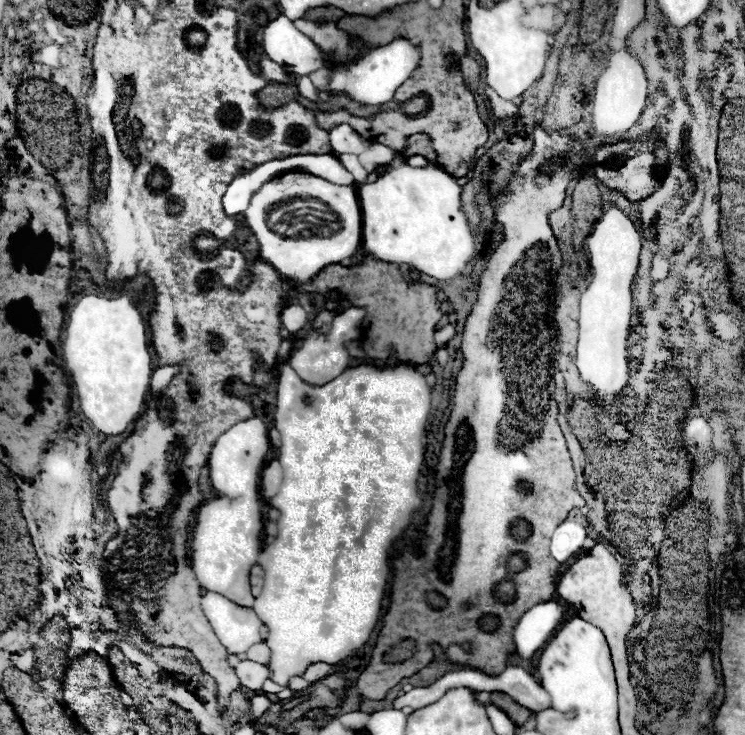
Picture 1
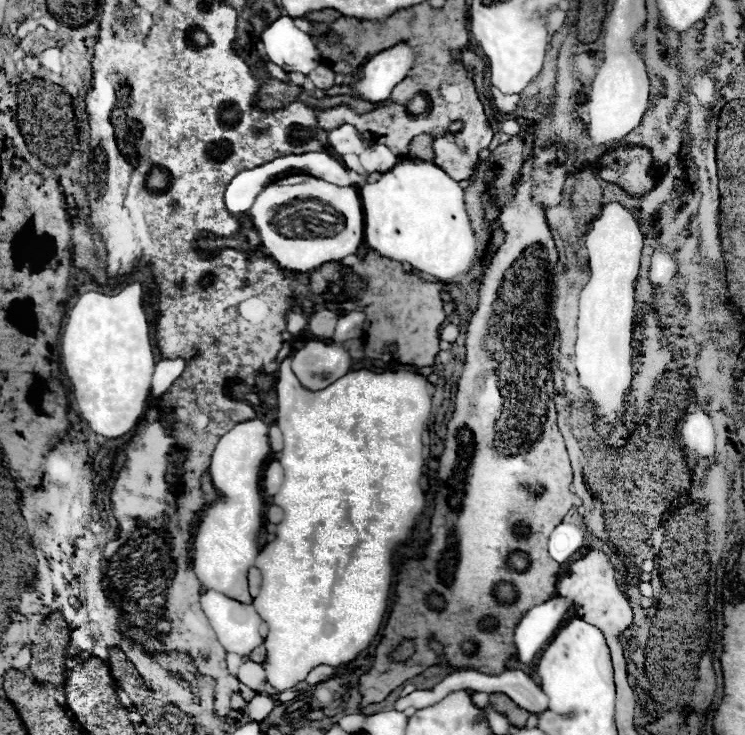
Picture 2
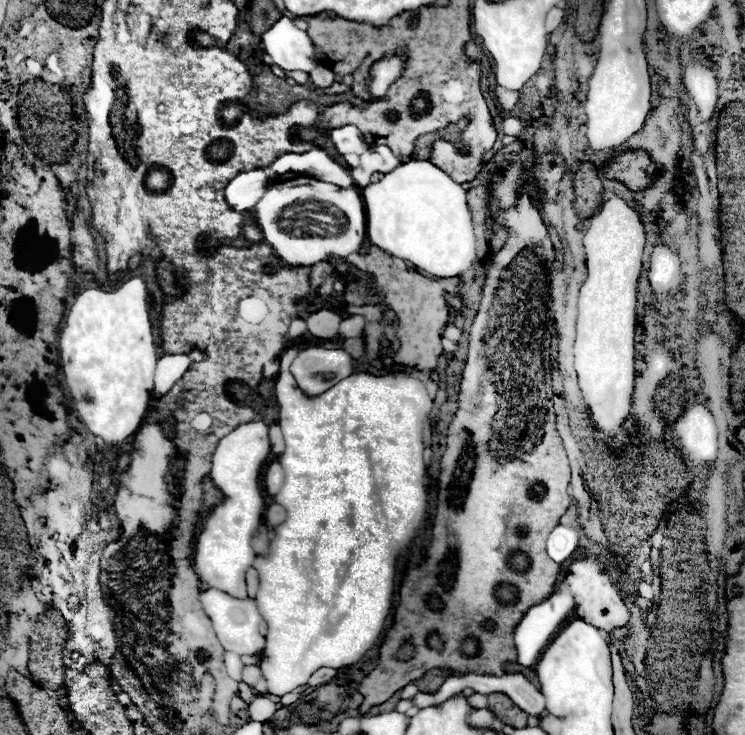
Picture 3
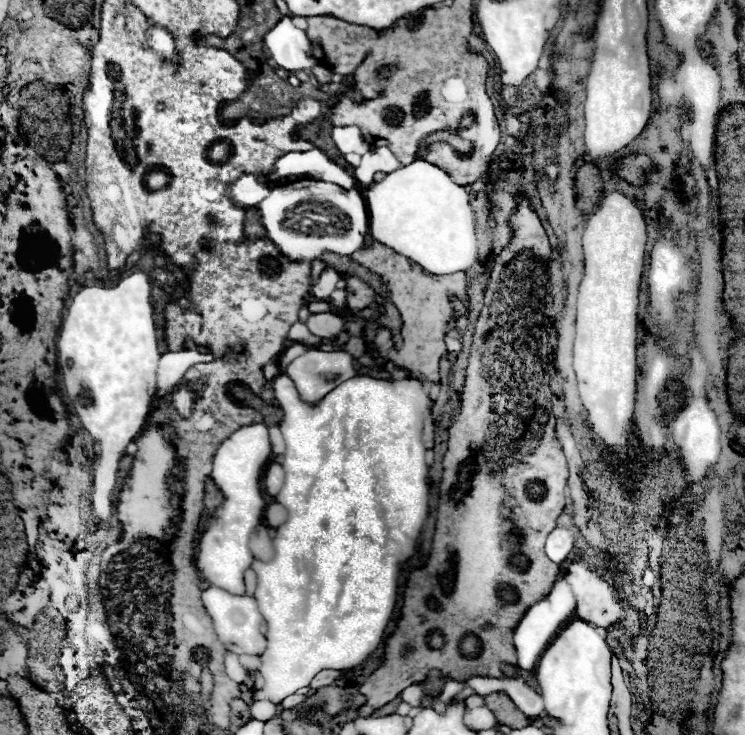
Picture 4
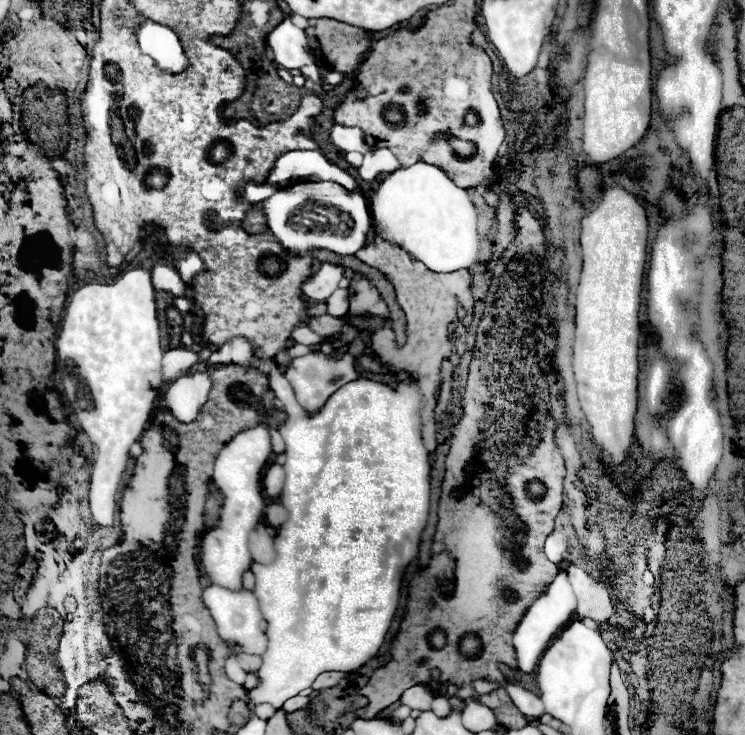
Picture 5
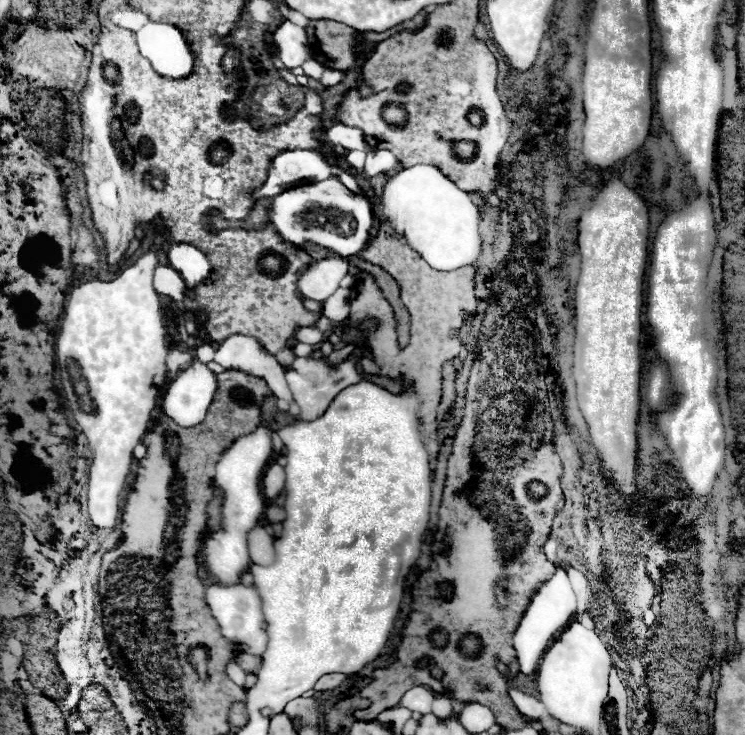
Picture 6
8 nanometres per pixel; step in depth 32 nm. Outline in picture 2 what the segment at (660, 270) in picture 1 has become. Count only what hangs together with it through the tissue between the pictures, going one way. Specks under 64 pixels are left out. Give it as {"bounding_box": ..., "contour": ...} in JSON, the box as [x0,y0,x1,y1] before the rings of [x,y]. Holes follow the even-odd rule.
{"bounding_box":[650,250,678,288],"contour":[[[656,250],[652,254],[652,266],[650,266],[650,280],[652,280],[654,288],[670,286],[674,282],[676,268],[678,268],[676,260],[668,252]]]}

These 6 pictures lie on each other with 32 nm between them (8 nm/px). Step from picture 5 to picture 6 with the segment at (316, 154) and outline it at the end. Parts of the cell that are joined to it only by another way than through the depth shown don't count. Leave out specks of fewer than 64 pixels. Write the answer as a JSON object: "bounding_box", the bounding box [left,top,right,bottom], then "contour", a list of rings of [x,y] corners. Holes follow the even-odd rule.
{"bounding_box":[256,150,364,198],"contour":[[[292,150],[292,152],[280,152],[272,158],[266,184],[256,192],[256,198],[276,196],[282,194],[284,190],[302,186],[302,182],[314,184],[326,178],[338,178],[350,190],[364,194],[364,190],[358,186],[352,174],[344,172],[338,166],[330,166],[318,150],[302,150],[302,152]]]}

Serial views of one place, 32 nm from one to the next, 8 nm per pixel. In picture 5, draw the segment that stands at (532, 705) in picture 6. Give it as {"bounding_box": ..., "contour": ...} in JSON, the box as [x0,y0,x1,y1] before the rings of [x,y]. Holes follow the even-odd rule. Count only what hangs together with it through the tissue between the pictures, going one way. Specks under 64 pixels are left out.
{"bounding_box":[506,682,546,718],"contour":[[[508,682],[508,684],[506,684],[506,690],[508,690],[512,702],[518,706],[518,710],[520,710],[524,716],[542,718],[542,716],[546,714],[542,700],[540,700],[536,694],[524,690],[520,684],[510,684],[510,682]]]}

